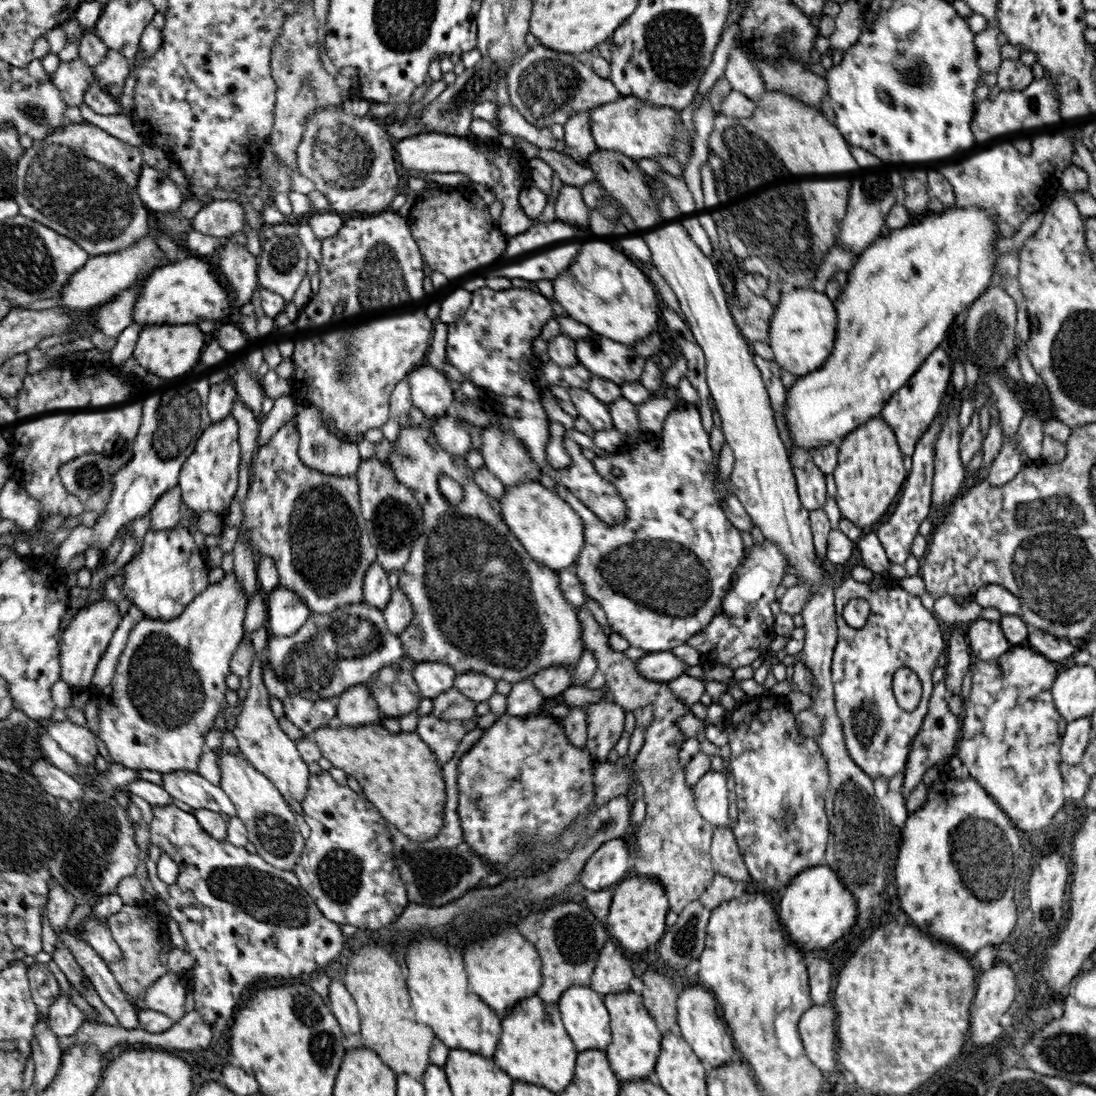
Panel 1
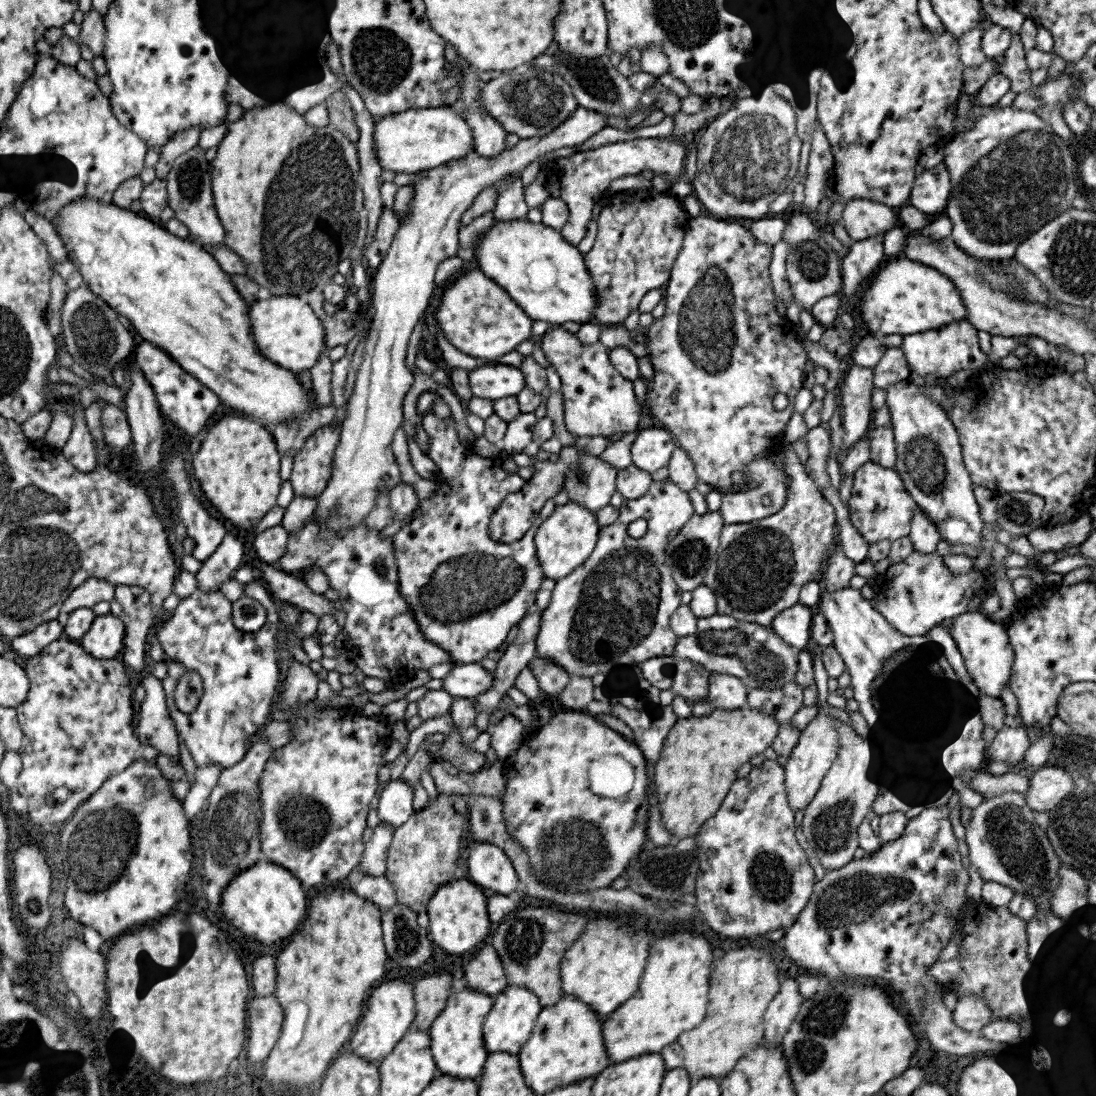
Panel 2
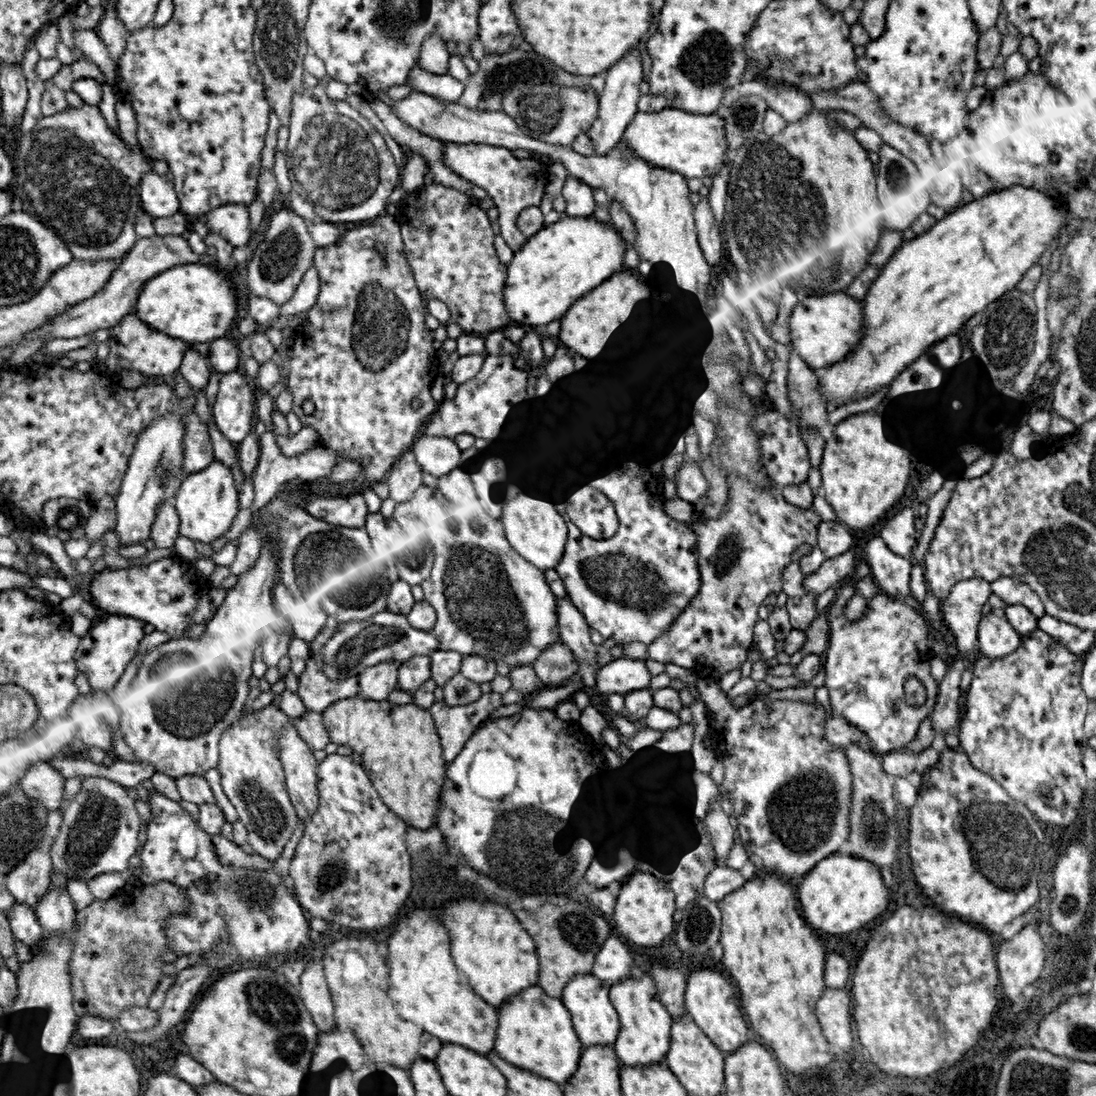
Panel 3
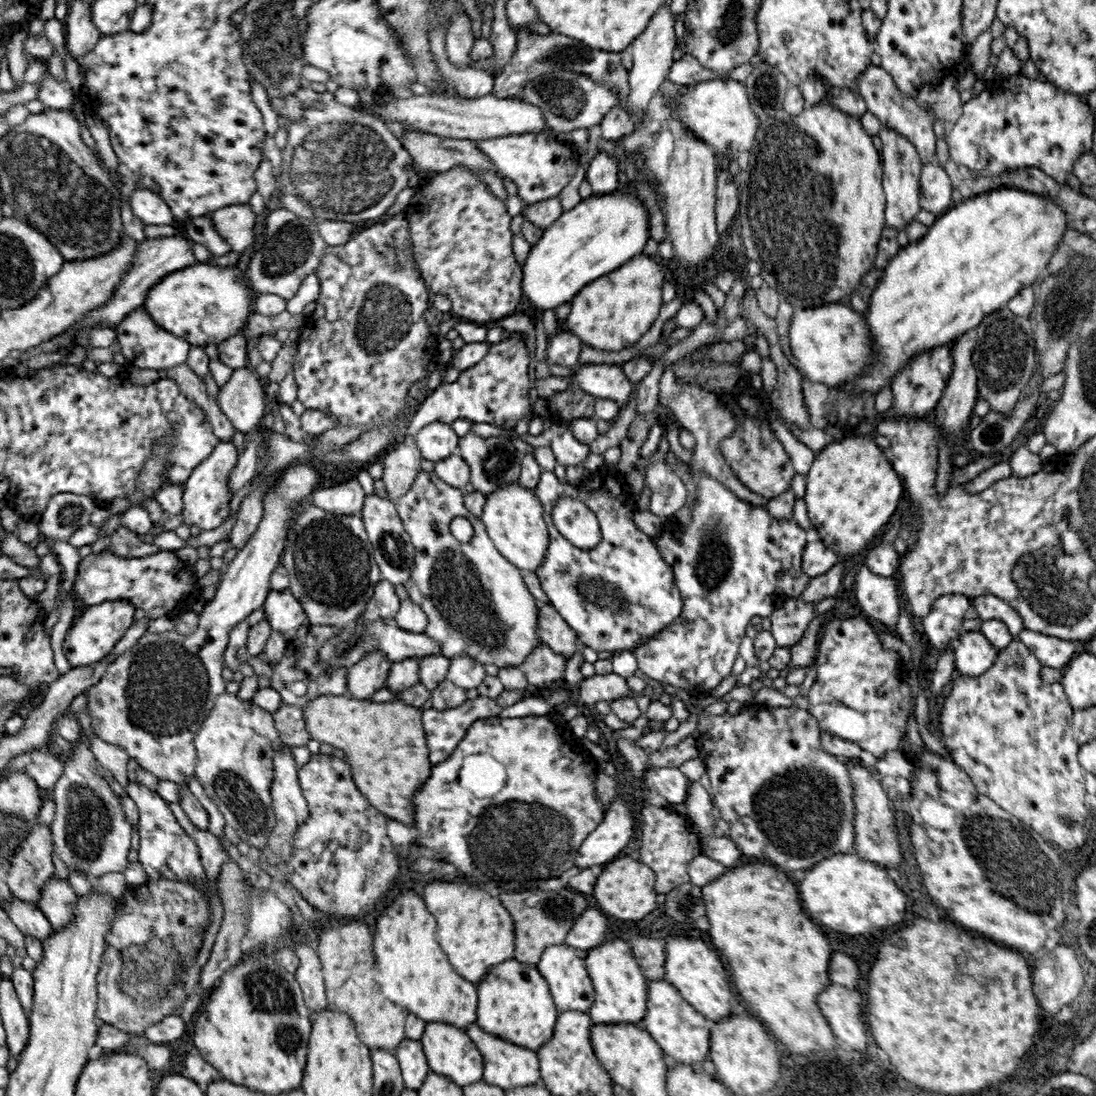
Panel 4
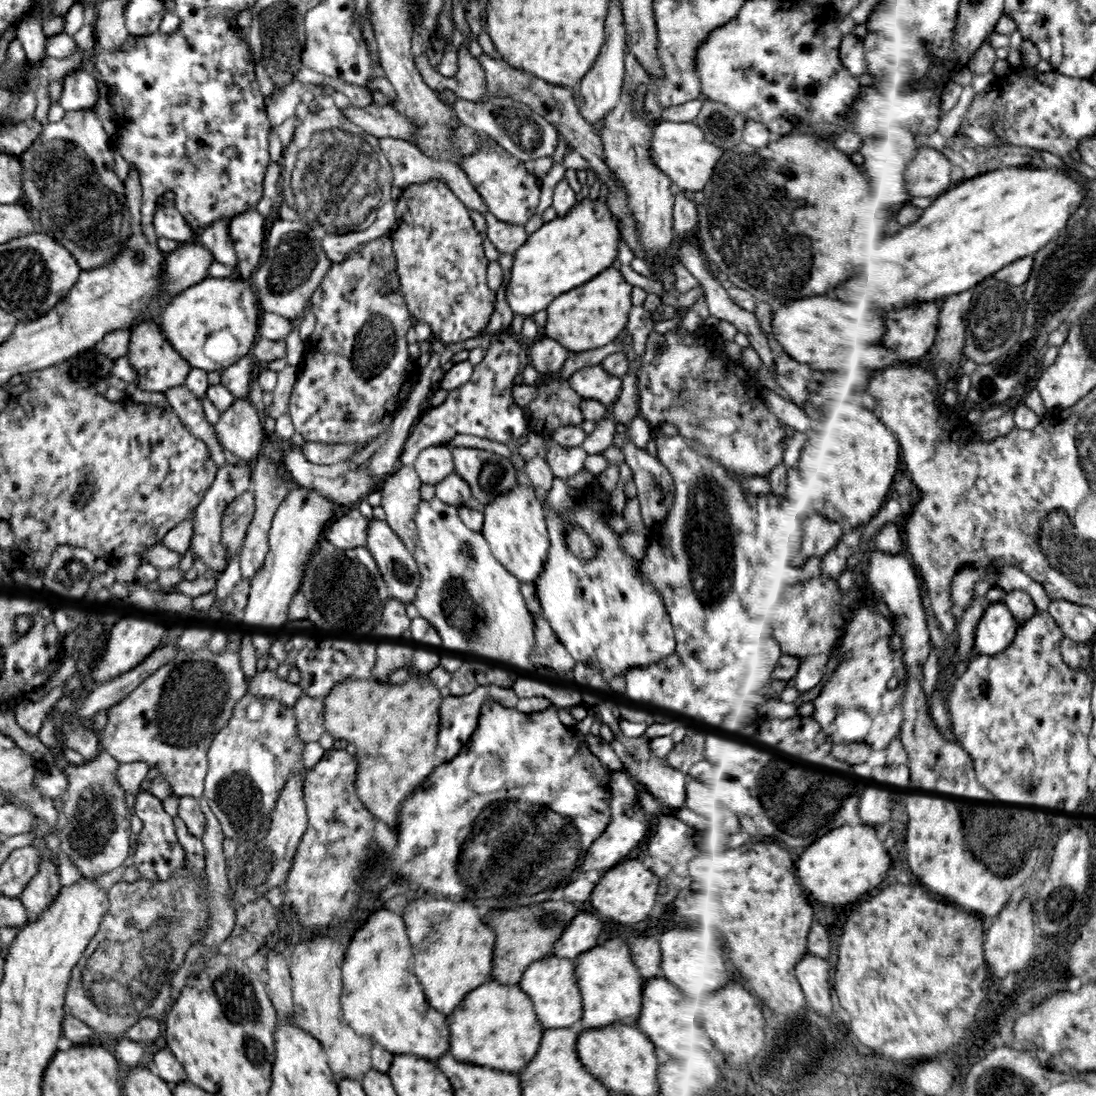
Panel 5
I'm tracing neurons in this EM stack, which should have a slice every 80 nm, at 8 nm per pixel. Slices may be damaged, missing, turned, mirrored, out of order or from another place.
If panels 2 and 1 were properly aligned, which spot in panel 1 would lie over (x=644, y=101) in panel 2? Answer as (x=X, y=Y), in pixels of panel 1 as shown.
(x=444, y=97)

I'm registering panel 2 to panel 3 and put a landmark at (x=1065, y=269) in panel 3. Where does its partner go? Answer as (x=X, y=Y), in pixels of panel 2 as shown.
(x=37, y=274)

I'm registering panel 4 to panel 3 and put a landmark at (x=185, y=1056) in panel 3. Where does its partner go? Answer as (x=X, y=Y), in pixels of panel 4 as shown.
(x=199, y=1062)

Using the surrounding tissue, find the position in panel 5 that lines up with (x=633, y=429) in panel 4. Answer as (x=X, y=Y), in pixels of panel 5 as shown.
(x=620, y=424)

